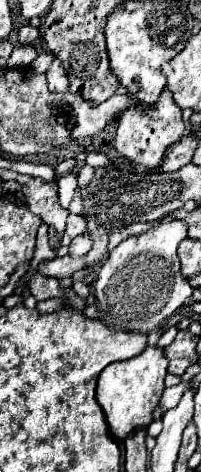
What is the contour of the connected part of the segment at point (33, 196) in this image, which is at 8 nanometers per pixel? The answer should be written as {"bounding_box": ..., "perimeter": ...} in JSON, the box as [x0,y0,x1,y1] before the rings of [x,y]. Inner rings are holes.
{"bounding_box":[23,178,69,238],"perimeter":[[[31,178],[29,182],[23,184],[23,196],[29,210],[41,216],[45,224],[53,226],[57,238],[61,238],[65,232],[65,220],[69,212],[59,204],[57,180],[47,182],[43,178]]]}

